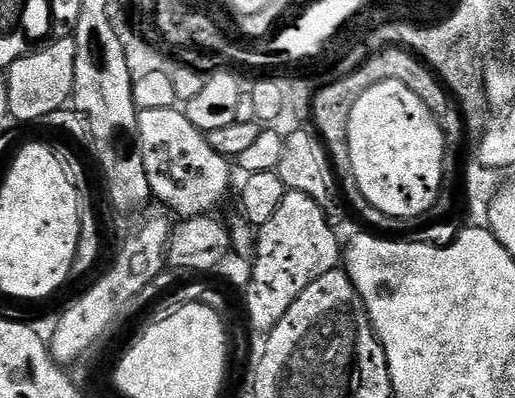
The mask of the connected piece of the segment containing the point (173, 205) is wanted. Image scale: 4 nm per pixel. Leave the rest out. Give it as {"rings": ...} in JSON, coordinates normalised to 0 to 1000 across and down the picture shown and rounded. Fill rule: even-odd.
{"rings":[[[340,269],[270,279],[262,337],[270,392],[282,415],[282,445],[289,445],[289,475],[303,513],[315,515],[342,543],[348,538],[348,545],[416,533],[416,520],[439,495],[441,477],[449,470],[449,420],[441,412],[447,407],[443,392],[421,384],[421,374],[406,364],[400,337],[379,322],[361,284]]]}

